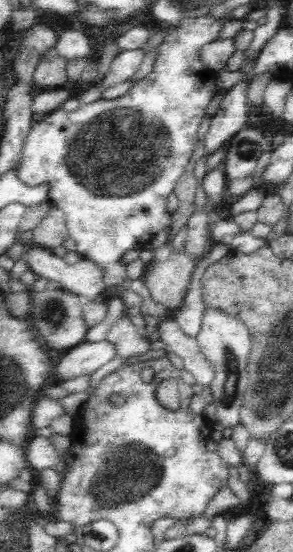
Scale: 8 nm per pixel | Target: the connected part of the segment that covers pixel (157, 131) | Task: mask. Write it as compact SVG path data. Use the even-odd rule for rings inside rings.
M197 16L197 18L181 18L175 22L153 22L151 24L152 34L163 32L163 42L157 44L155 52L155 62L153 62L153 70L140 81L135 81L133 86L117 98L109 100L99 99L96 102L91 102L87 105L80 105L73 111L64 111L62 108L48 112L39 122L34 122L23 141L20 157L16 164L16 174L18 178L27 186L39 186L45 182L50 184L49 198L52 205L60 208L66 218L66 227L68 234L75 239L76 252L81 254L81 258L94 262L104 275L105 286L121 286L121 280L126 278L126 266L121 262L123 254L127 250L142 249L155 238L155 235L171 225L171 213L167 211L167 197L172 194L179 178L184 173L184 170L193 154L195 148L195 140L197 140L198 128L206 116L205 109L211 102L211 98L218 92L217 71L208 68L202 60L202 51L205 44L220 40L221 28L225 26L227 18L217 18L217 16Z

